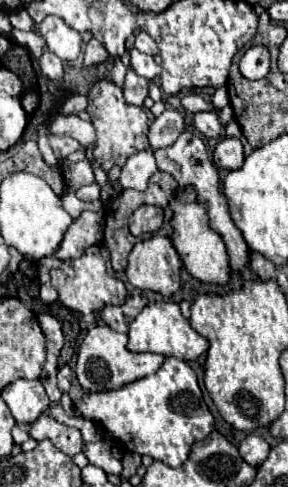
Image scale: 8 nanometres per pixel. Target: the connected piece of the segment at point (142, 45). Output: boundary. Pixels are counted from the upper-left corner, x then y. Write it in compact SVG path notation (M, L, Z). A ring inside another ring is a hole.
M137 32L137 36L135 36L135 48L139 50L139 52L145 52L145 54L151 54L151 56L155 56L157 52L159 52L159 48L157 48L157 42L147 34L147 32Z

